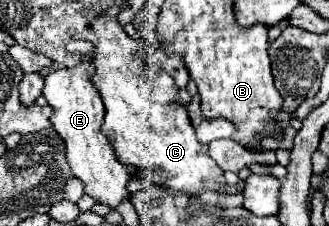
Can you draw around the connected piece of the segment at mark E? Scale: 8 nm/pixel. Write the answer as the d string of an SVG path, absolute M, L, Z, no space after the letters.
M69 41L67 49L71 53L83 55L85 59L71 69L61 67L45 77L43 95L53 107L51 125L65 141L67 147L65 157L75 177L79 177L85 183L85 193L95 197L97 203L105 203L113 209L121 203L123 197L129 197L127 181L133 177L133 169L131 165L123 165L115 157L115 149L111 149L111 141L107 141L107 137L103 137L101 131L105 109L103 109L103 99L99 97L99 91L91 81L91 75L95 75L95 67L91 65L91 53L95 51L95 47L89 41Z

